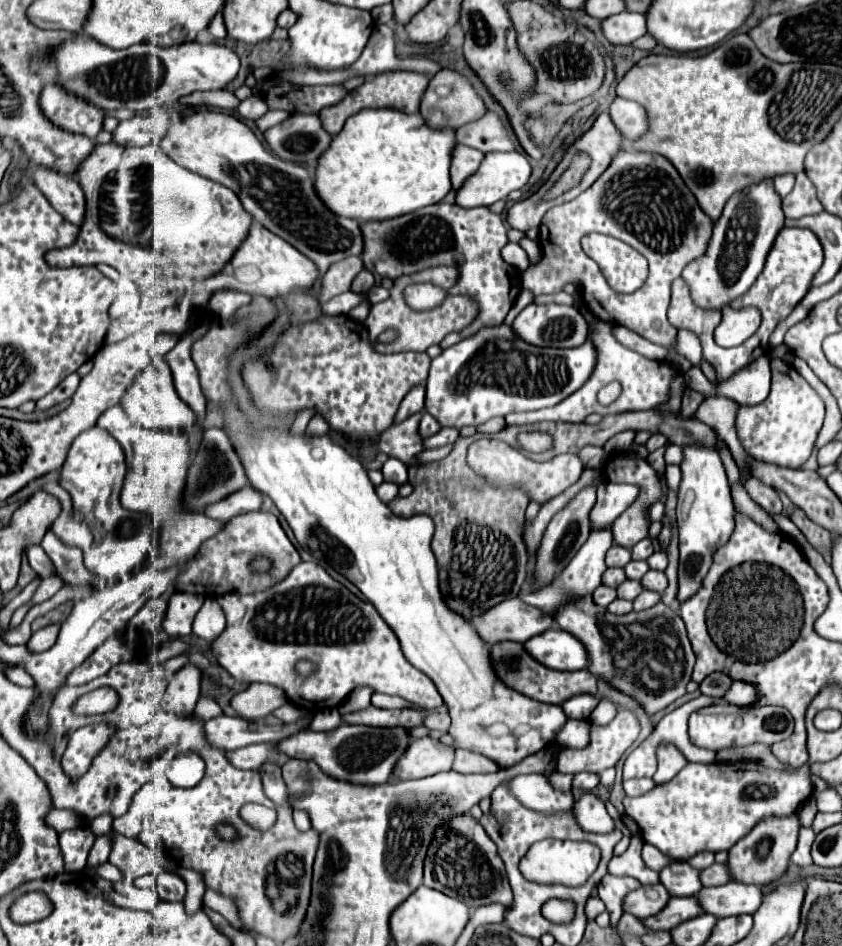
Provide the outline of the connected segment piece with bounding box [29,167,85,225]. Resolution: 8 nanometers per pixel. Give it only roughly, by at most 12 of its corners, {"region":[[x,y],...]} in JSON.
{"region":[[47,167],[29,177],[65,221],[83,223],[85,193]]}

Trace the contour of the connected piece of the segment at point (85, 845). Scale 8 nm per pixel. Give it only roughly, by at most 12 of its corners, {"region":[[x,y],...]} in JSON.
{"region":[[85,827],[59,835],[65,871],[81,871],[93,847]]}

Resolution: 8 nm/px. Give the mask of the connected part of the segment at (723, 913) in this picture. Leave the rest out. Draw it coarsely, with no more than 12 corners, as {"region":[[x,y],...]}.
{"region":[[731,881],[703,887],[695,899],[705,913],[723,919],[755,913],[759,887]]}

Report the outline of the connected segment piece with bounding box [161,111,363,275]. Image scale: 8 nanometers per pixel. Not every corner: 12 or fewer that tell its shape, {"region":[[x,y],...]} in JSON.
{"region":[[183,115],[161,149],[235,191],[319,275],[361,255],[301,165],[235,115]]}

